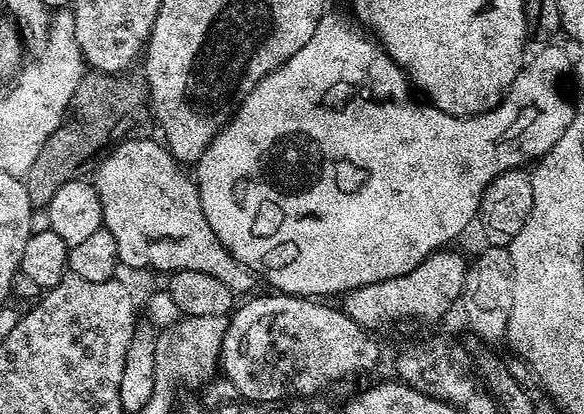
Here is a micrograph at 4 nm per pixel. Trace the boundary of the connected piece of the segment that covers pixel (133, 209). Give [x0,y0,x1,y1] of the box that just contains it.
[93,137,253,296]

